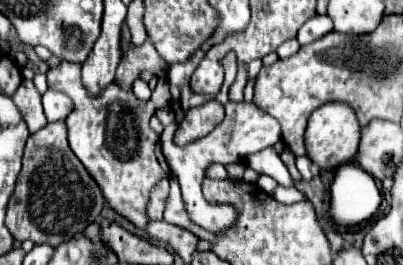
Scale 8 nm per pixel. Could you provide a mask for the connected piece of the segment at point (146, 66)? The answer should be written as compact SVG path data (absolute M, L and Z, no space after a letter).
M147 41L141 47L133 47L131 51L127 51L123 55L121 63L117 65L115 83L119 83L121 87L125 87L127 91L131 91L133 81L139 79L139 75L143 71L165 75L165 67L167 67L167 63L159 57L159 53L155 51L153 43Z

